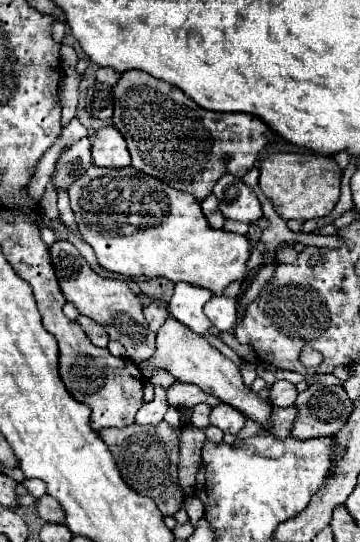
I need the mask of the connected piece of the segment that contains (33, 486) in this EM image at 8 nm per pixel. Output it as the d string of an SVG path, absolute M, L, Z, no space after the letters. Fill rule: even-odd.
M23 480L21 482L25 488L27 488L27 492L31 492L35 498L39 498L39 496L43 496L45 494L45 482L43 480Z

